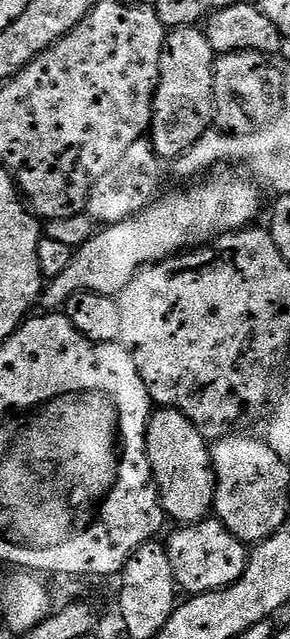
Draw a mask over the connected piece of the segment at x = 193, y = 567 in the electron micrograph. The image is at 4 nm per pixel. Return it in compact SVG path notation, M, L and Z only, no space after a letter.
M209 518L197 524L186 524L175 529L166 547L170 554L170 566L174 570L174 578L185 593L217 592L229 588L242 574L248 565L249 549L244 541L239 540L222 521Z

